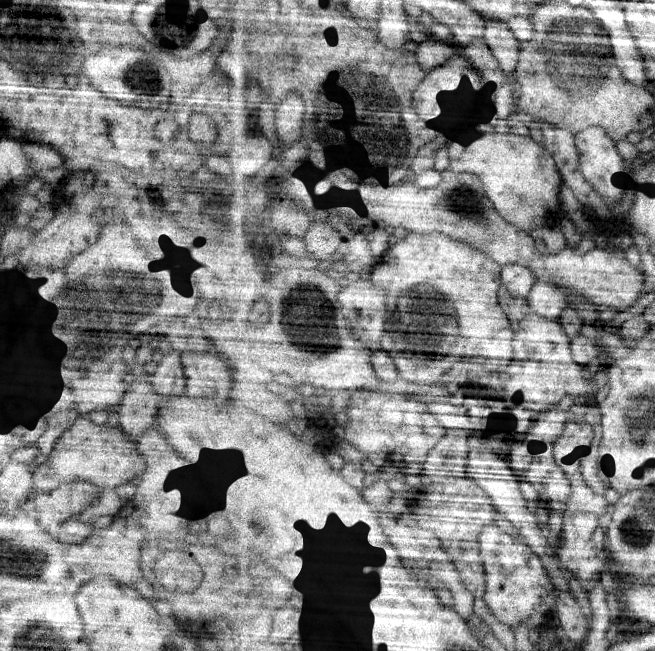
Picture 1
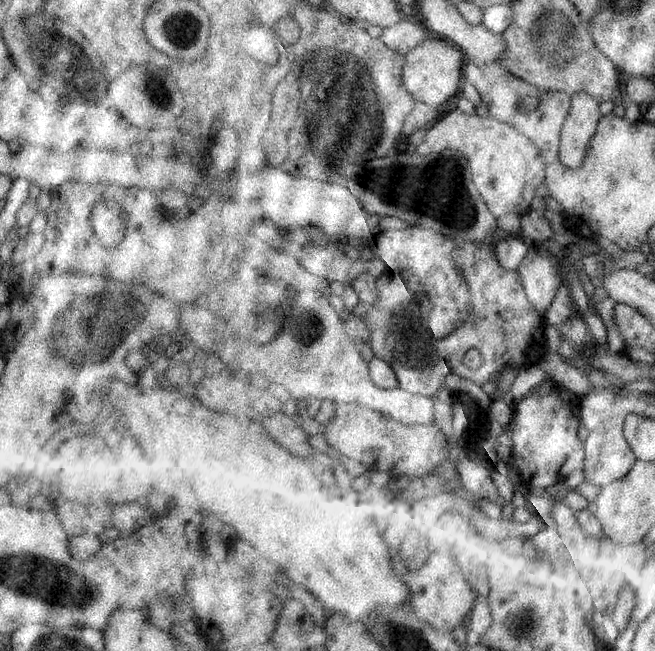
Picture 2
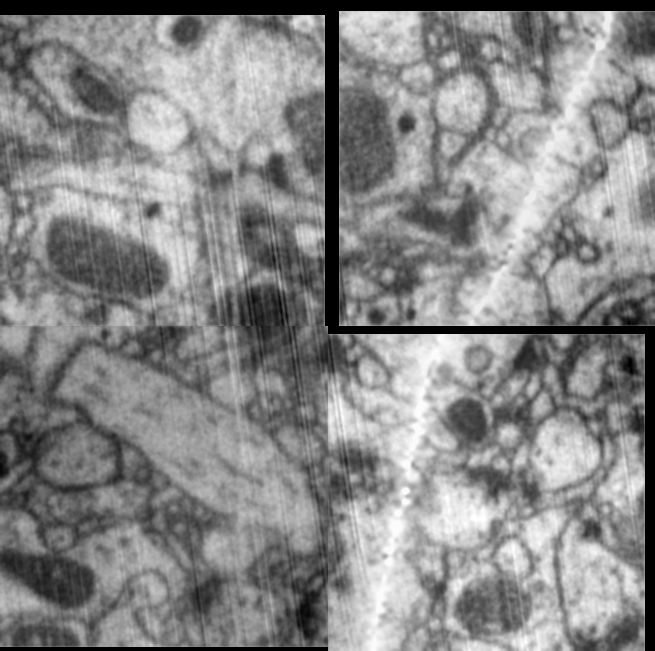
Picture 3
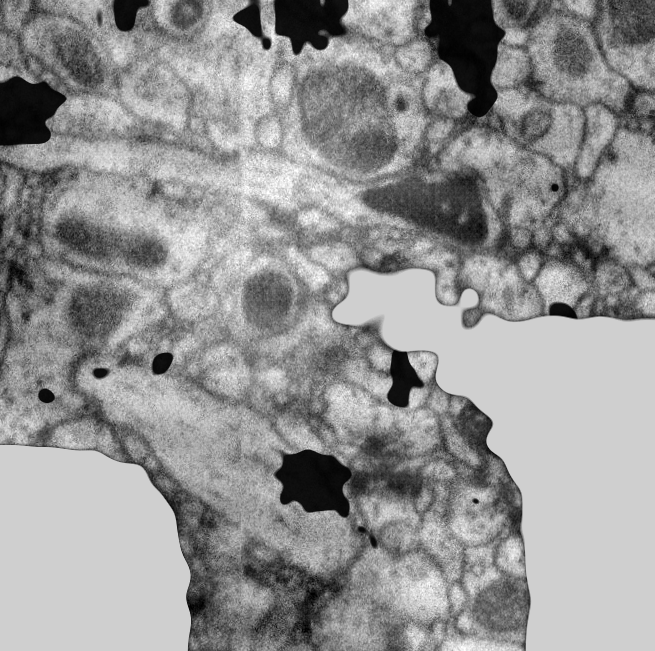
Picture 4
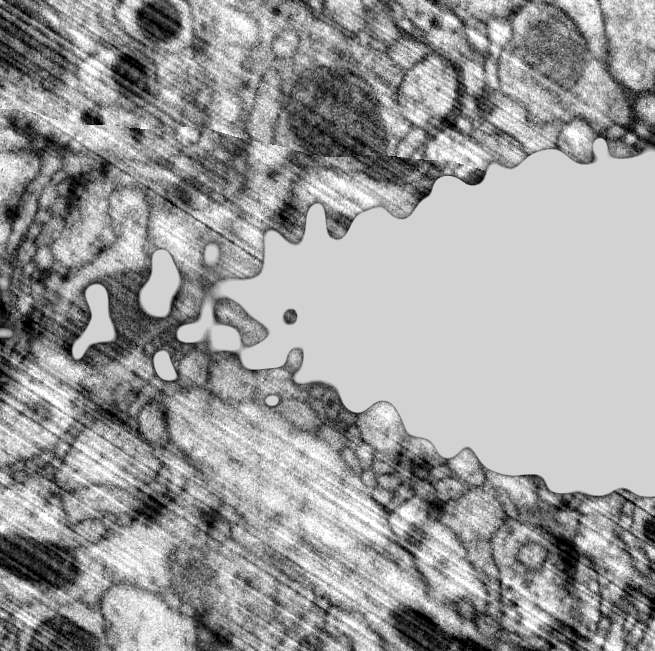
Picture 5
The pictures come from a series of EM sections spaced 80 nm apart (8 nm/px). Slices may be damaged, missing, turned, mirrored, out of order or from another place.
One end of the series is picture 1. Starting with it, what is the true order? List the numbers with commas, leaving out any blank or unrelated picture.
1, 5, 2, 4, 3

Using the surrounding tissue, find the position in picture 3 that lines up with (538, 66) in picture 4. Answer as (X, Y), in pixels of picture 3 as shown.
(548, 85)

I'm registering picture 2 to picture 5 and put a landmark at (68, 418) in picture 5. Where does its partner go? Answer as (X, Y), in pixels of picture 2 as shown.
(48, 432)

